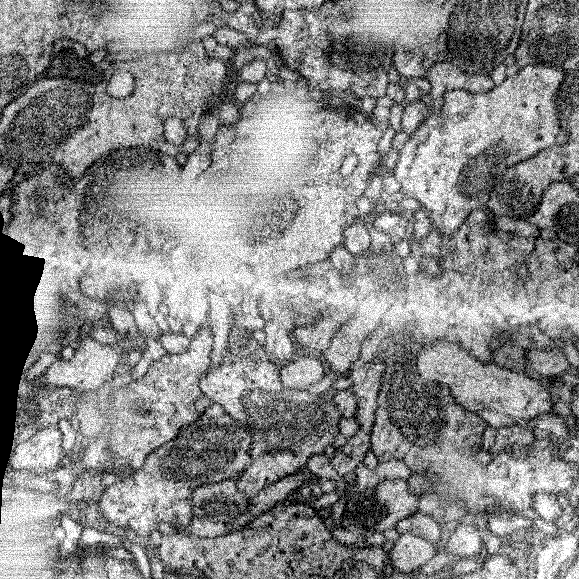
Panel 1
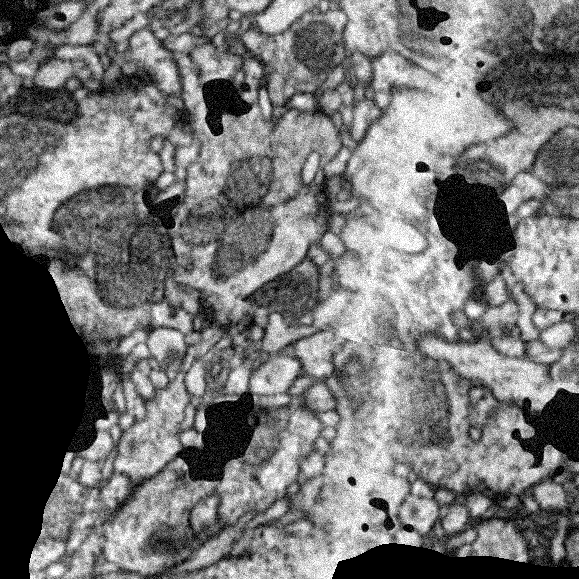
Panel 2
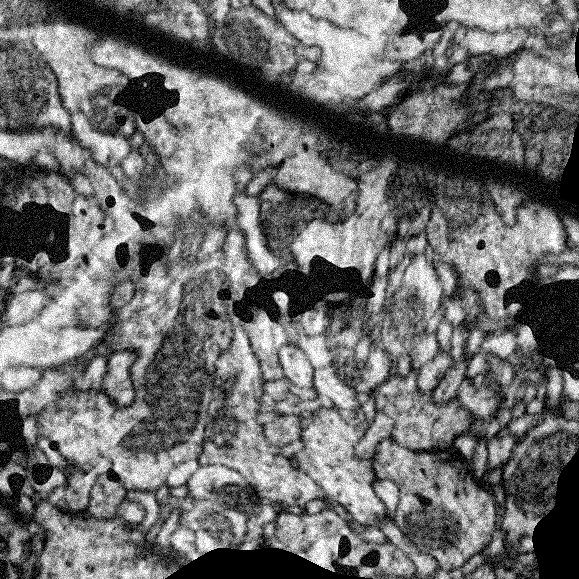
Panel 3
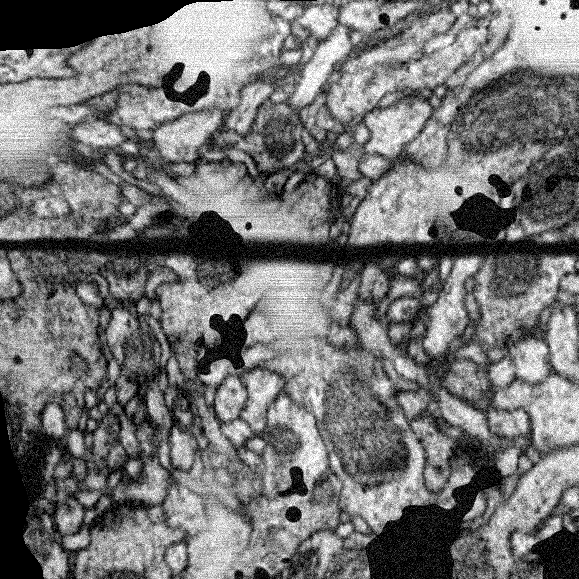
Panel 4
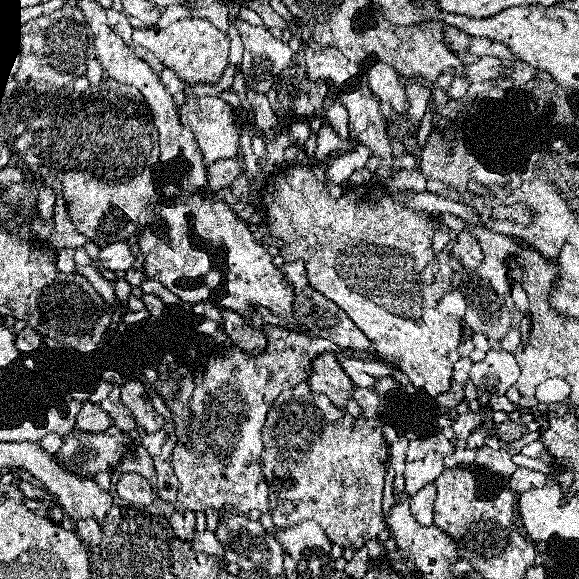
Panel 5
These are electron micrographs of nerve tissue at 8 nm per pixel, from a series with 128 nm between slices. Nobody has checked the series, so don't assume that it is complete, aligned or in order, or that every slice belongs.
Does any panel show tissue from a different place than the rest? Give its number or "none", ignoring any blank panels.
none

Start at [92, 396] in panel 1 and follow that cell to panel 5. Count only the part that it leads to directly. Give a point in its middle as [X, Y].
[519, 482]

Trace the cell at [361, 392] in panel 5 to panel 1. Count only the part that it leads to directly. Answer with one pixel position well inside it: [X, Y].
[345, 401]

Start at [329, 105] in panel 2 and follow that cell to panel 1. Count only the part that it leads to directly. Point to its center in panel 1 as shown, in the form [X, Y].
[335, 54]

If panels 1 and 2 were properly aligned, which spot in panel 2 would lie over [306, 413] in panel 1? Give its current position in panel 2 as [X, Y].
[293, 416]

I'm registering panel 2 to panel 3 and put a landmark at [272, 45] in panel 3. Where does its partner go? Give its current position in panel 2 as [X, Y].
[294, 40]

